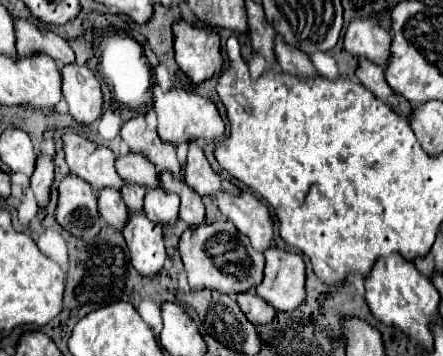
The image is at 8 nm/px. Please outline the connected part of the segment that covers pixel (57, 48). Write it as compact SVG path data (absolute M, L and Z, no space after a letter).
M16 20L16 50L20 56L38 56L46 54L56 60L58 66L74 64L74 50L68 42L44 26L34 26L28 20Z

